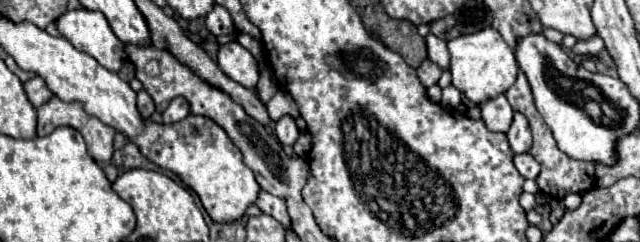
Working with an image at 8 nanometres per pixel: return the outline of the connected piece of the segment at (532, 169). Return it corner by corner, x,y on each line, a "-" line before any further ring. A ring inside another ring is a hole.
516,154
514,156
514,166
524,178
536,178
540,174
540,164
530,156
530,154

